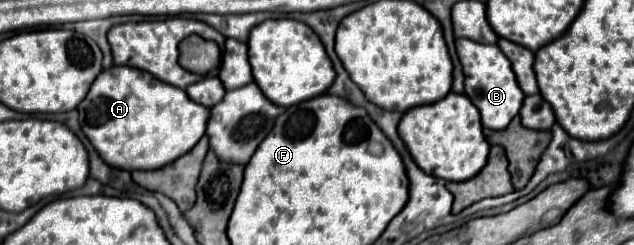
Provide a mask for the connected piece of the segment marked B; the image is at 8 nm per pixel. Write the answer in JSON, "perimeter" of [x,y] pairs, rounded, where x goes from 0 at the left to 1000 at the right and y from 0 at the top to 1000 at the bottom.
{"perimeter":[[[738,155],[719,163],[719,212],[732,286],[732,376],[744,408],[744,424],[757,449],[760,514],[776,531],[795,531],[804,490],[820,457],[826,376],[817,359],[814,310],[804,278],[804,245],[792,220],[792,204],[779,180],[754,180]]]}

